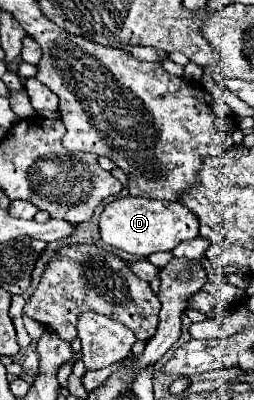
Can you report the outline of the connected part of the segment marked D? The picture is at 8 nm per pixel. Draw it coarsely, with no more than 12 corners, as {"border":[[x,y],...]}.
{"border":[[116,198],[100,214],[106,244],[148,256],[198,236],[180,202]]}

